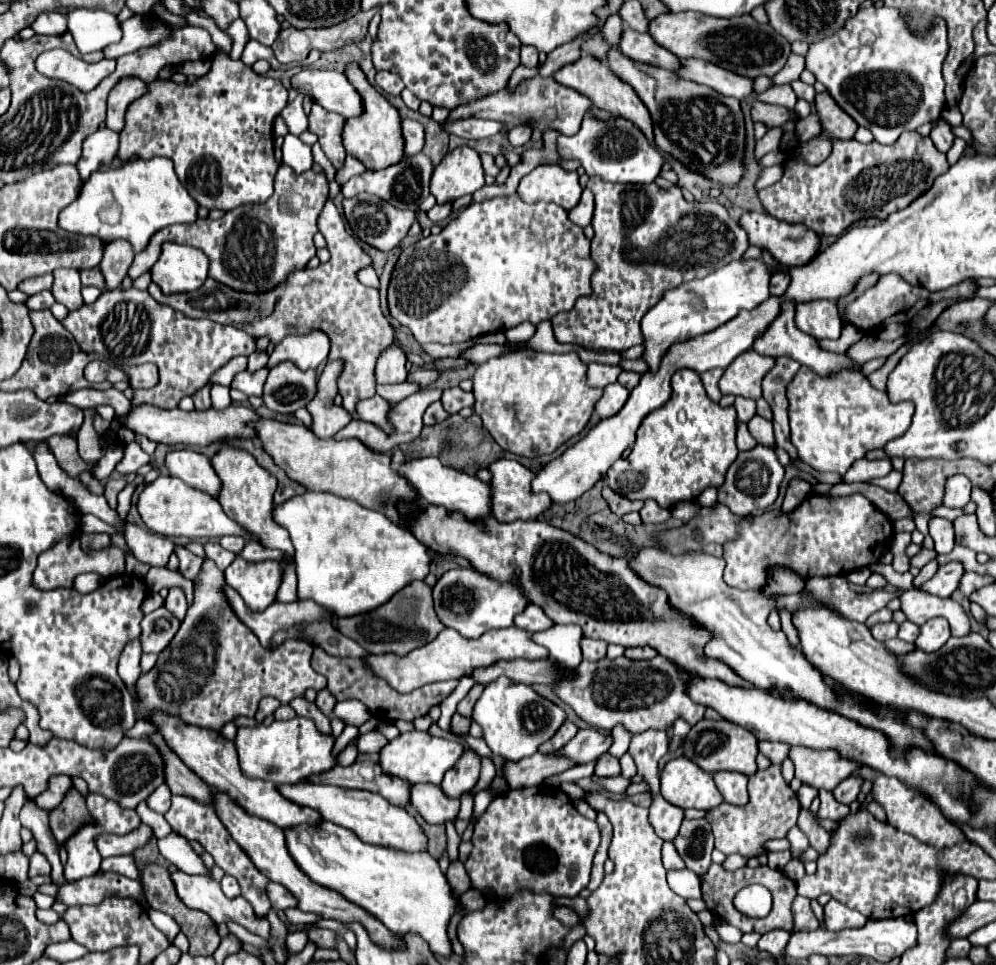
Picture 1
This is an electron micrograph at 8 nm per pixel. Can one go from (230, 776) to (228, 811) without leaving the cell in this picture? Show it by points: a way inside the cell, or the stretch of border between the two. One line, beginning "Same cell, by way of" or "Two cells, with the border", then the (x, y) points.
Two cells, with the border (214, 791), (222, 791), (233, 802), (242, 806), (243, 810), (246, 810), (251, 816), (268, 820), (284, 831)

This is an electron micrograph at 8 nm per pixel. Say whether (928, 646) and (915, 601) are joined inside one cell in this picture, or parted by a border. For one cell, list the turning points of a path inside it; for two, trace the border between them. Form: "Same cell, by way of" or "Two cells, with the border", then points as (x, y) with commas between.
Two cells, with the border (920, 627), (925, 622), (928, 622), (930, 619), (936, 617), (943, 617), (947, 619), (948, 625), (951, 629), (952, 636)

